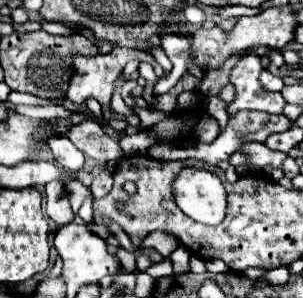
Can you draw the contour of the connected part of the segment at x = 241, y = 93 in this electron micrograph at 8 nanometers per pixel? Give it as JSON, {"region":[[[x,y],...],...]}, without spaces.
{"region":[[[244,55],[230,71],[230,83],[236,87],[236,99],[228,103],[228,113],[240,109],[256,109],[266,113],[282,113],[286,101],[280,93],[264,91],[258,75],[262,71],[258,55]]]}

